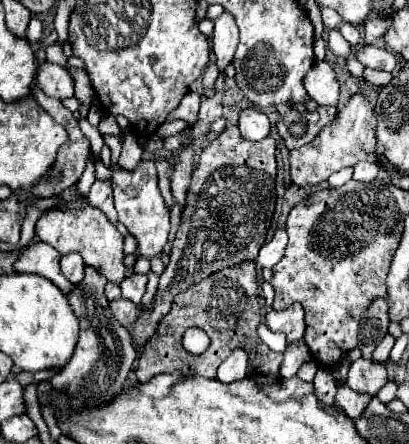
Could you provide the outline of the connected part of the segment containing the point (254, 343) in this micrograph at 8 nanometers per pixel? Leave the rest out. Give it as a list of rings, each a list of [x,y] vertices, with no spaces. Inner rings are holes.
[[[242,261],[240,265],[216,271],[210,277],[202,279],[200,283],[188,287],[184,293],[178,293],[170,313],[160,321],[154,337],[150,337],[150,341],[144,345],[144,351],[138,359],[136,377],[140,383],[144,383],[158,373],[178,371],[182,375],[202,375],[208,379],[216,379],[218,365],[234,349],[246,349],[250,355],[248,377],[260,381],[262,385],[270,385],[278,381],[278,365],[282,363],[282,353],[274,353],[272,367],[256,365],[256,357],[260,355],[256,347],[264,347],[256,335],[256,327],[260,325],[260,319],[262,319],[262,305],[260,305],[260,289],[256,283],[254,261]],[[188,327],[200,327],[208,333],[210,347],[206,353],[192,355],[182,347],[182,333]]]

